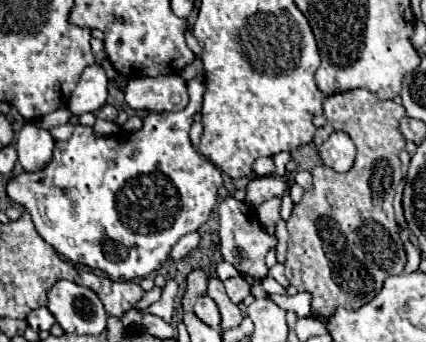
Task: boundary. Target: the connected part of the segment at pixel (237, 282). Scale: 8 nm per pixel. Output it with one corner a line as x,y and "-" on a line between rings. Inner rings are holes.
235,276
235,278
229,278
223,282
225,284
225,290
227,290
227,296
231,298
231,302
235,304
241,304
241,300
245,296
249,296
249,284
245,282
243,276

